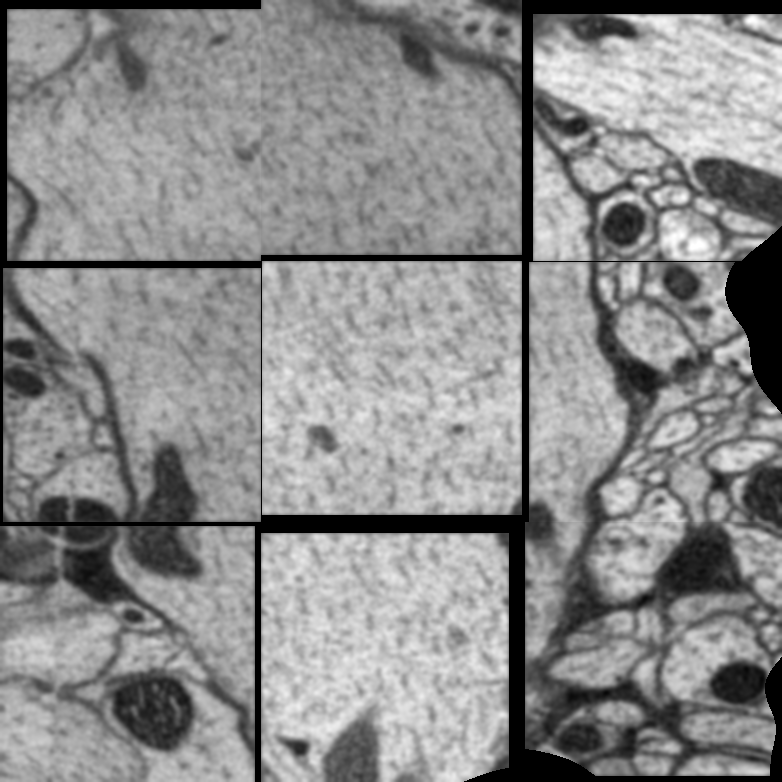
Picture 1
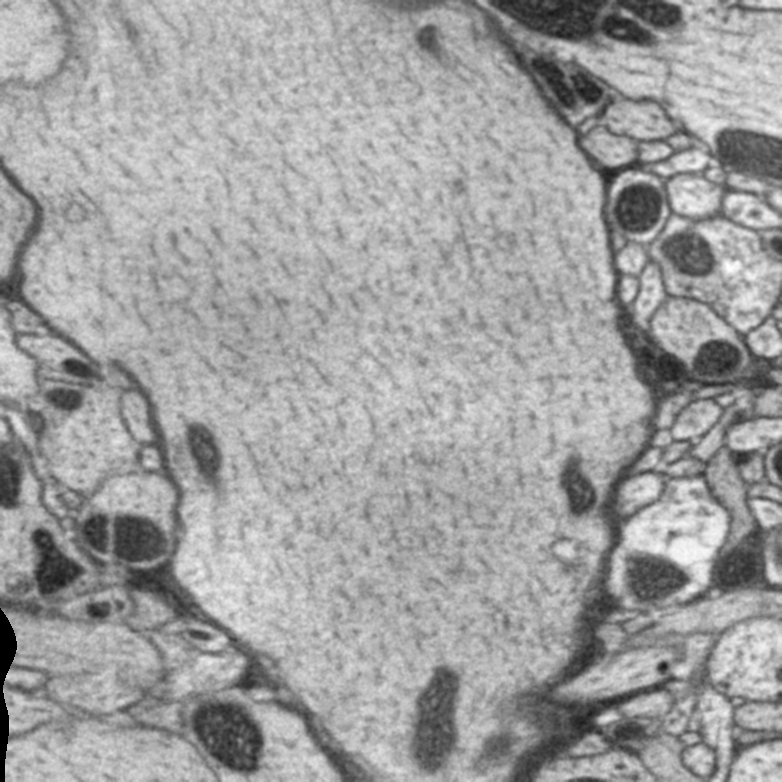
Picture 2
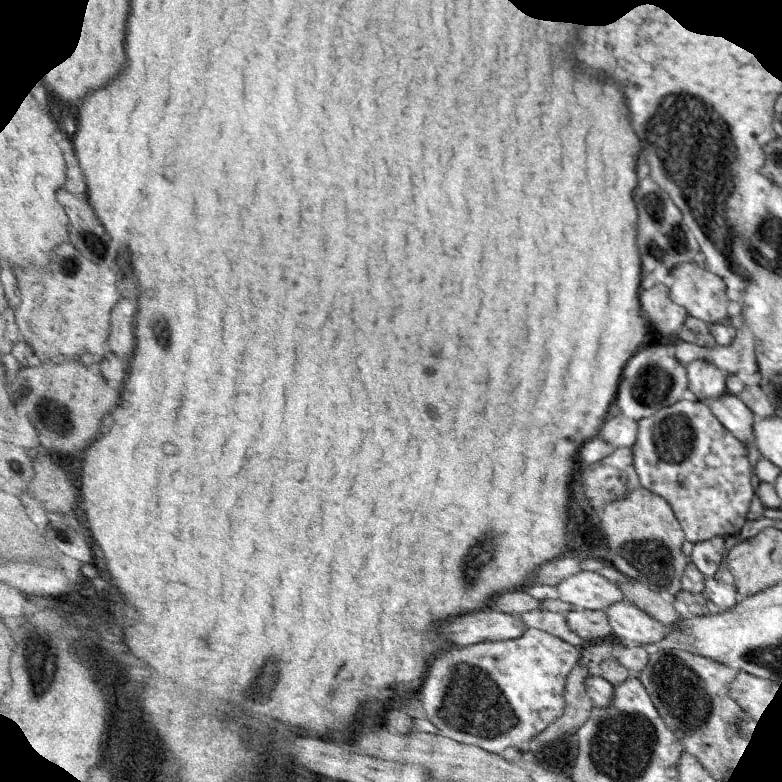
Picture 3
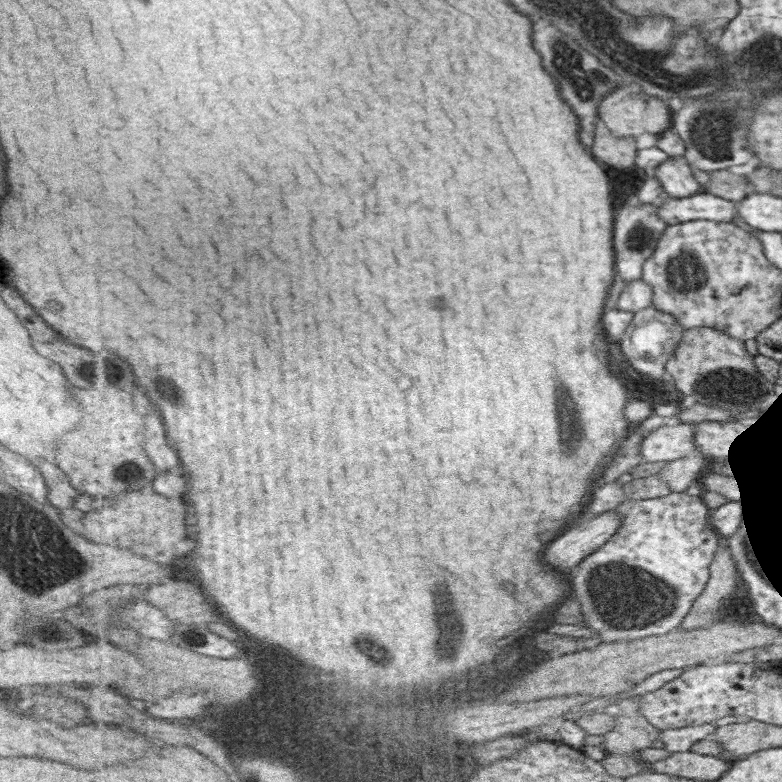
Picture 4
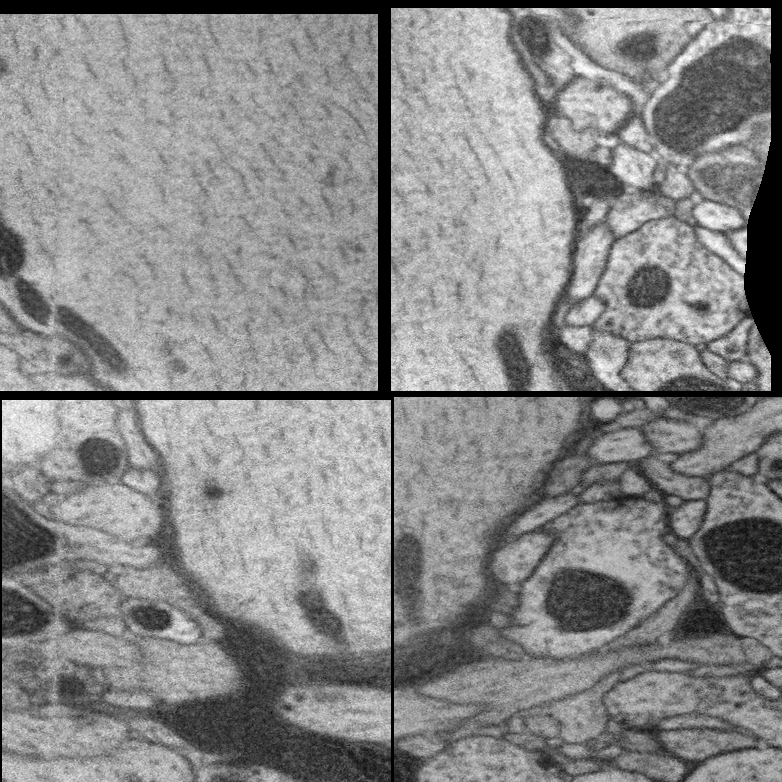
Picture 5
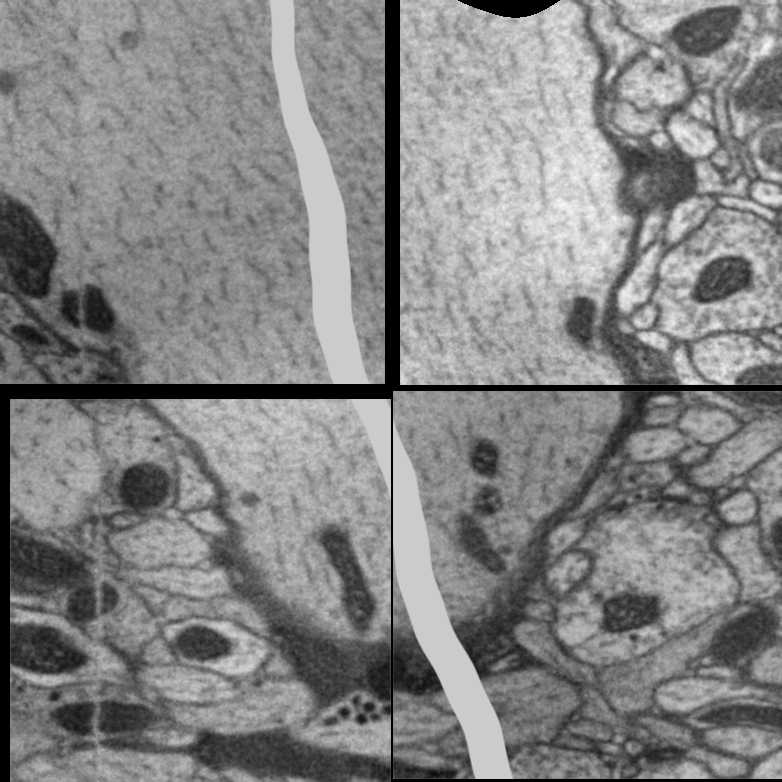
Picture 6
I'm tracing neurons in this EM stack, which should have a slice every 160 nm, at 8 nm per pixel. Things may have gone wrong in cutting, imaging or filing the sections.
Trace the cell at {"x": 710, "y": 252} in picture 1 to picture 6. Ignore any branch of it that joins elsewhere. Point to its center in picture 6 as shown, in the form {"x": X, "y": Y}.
{"x": 700, "y": 142}

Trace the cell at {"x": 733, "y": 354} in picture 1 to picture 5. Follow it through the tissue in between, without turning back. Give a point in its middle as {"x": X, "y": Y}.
{"x": 732, "y": 347}

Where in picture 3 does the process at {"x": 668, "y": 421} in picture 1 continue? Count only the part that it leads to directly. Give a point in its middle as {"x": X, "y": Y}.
{"x": 589, "y": 591}

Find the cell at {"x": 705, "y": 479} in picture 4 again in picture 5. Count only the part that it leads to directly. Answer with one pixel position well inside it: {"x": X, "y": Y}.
{"x": 662, "y": 475}

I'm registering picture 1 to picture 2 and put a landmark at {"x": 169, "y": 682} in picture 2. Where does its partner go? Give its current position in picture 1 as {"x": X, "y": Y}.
{"x": 111, "y": 669}

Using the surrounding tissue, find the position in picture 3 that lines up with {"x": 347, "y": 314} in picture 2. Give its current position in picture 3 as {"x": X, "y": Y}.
{"x": 348, "y": 323}

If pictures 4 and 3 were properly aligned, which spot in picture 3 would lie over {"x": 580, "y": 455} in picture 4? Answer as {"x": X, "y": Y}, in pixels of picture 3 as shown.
{"x": 491, "y": 558}

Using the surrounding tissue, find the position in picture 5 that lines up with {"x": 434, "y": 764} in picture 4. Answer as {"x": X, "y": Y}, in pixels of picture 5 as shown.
{"x": 385, "y": 756}

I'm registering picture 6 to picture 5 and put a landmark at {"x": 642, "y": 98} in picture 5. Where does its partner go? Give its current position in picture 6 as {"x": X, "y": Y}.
{"x": 707, "y": 84}

